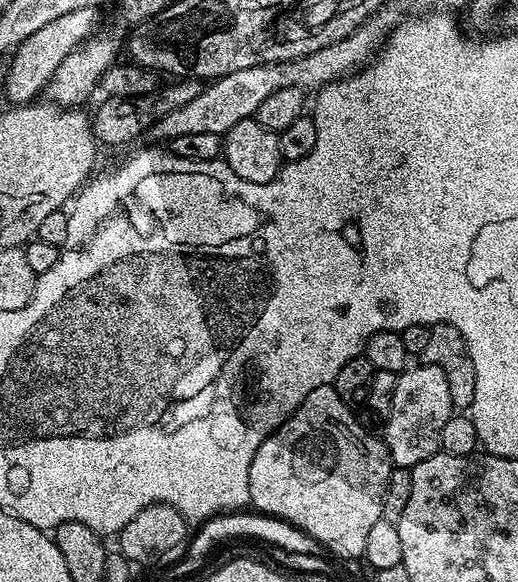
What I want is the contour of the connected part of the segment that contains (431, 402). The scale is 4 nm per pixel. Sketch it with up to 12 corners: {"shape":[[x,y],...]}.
{"shape":[[434,362],[396,377],[382,430],[396,467],[440,450],[454,413]]}

